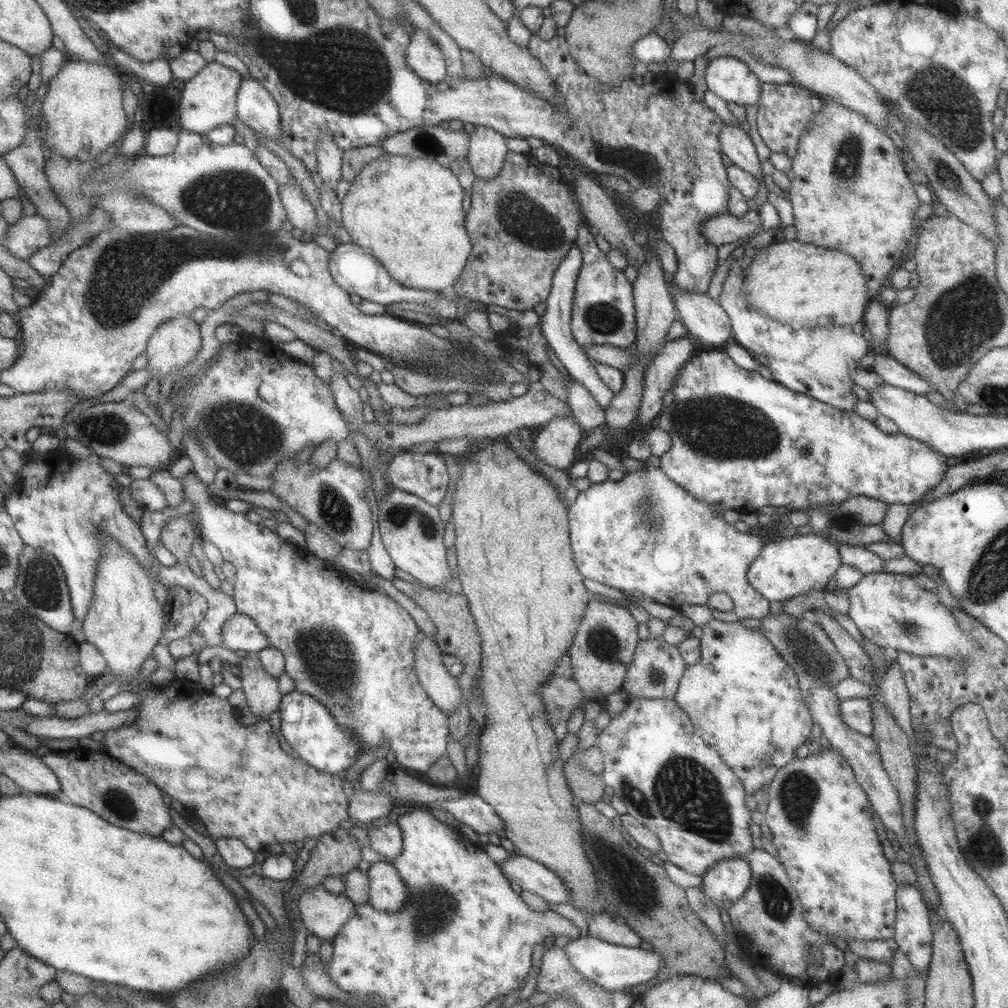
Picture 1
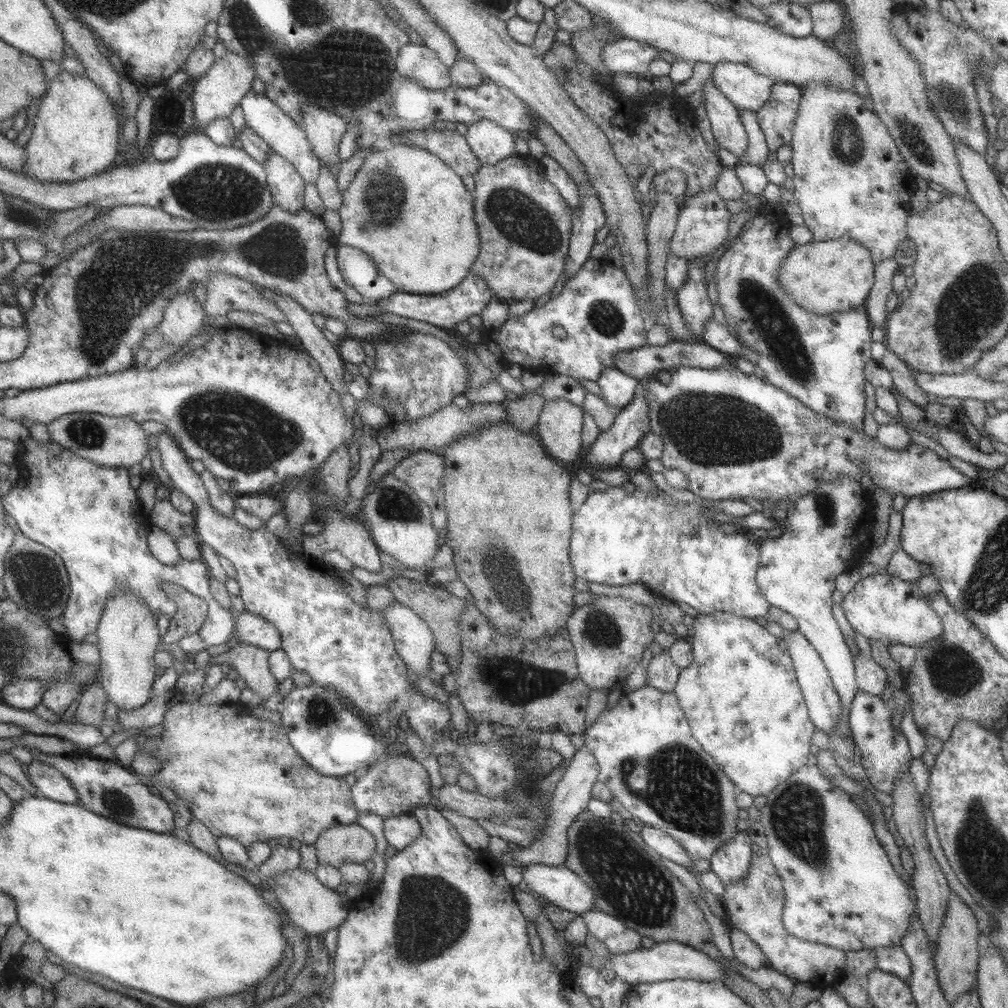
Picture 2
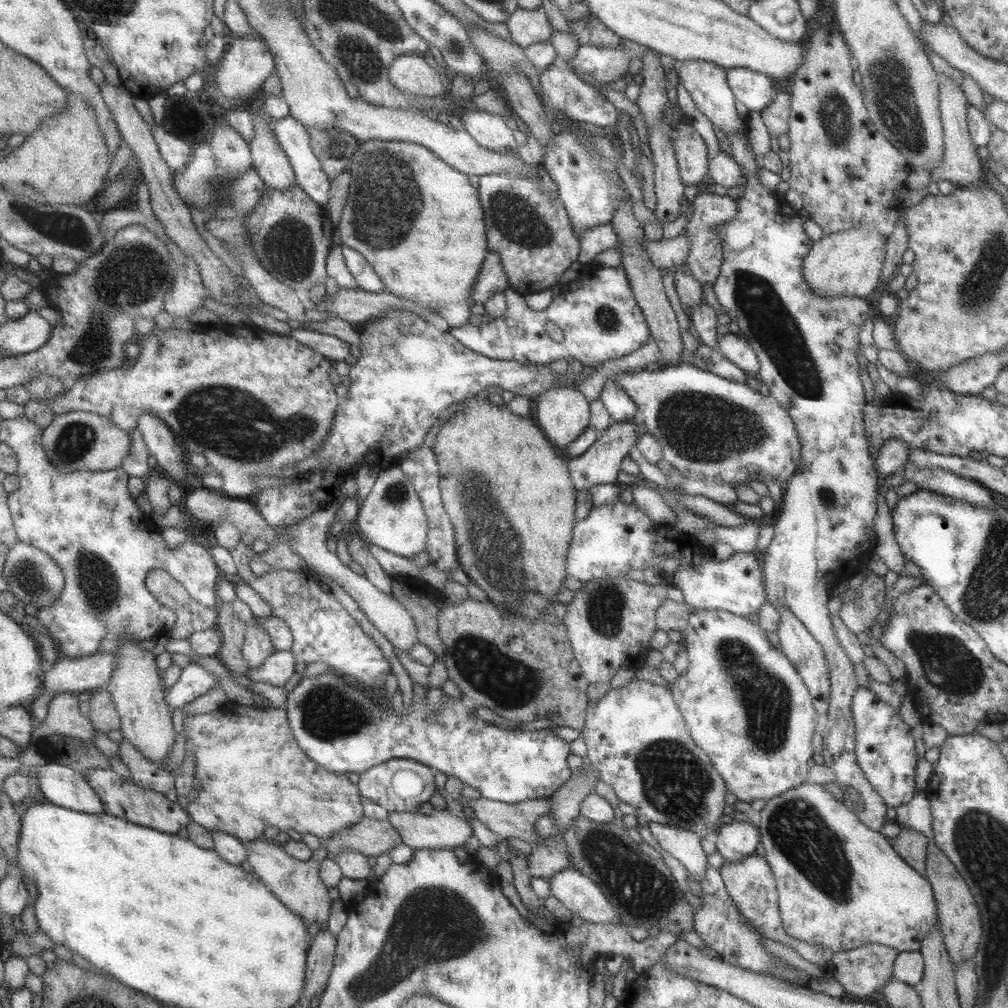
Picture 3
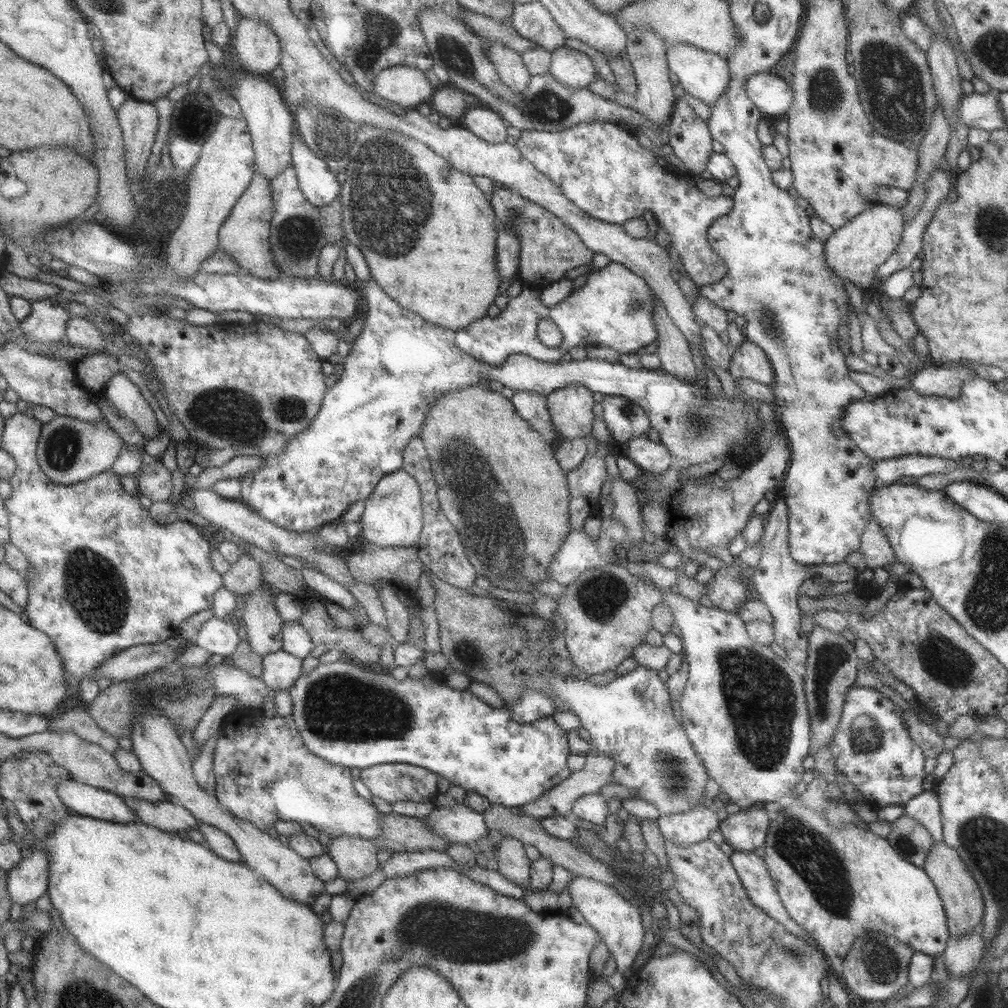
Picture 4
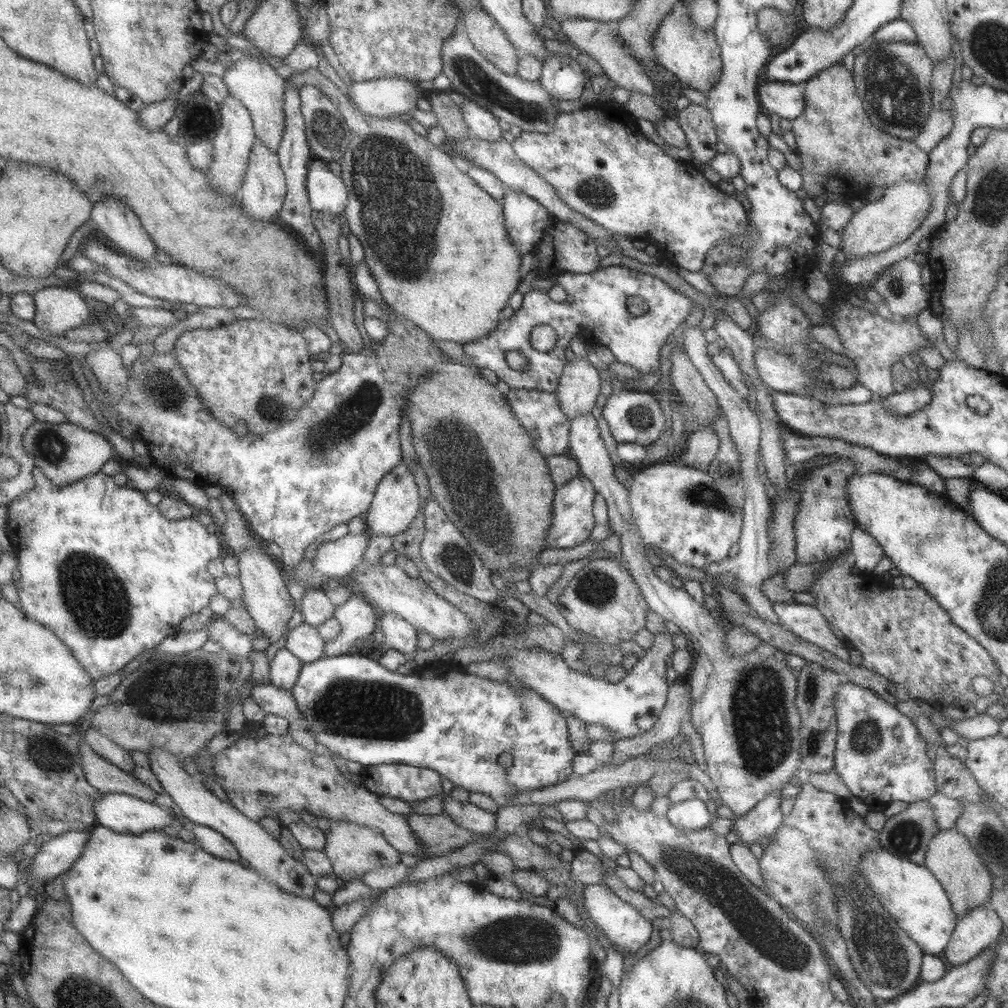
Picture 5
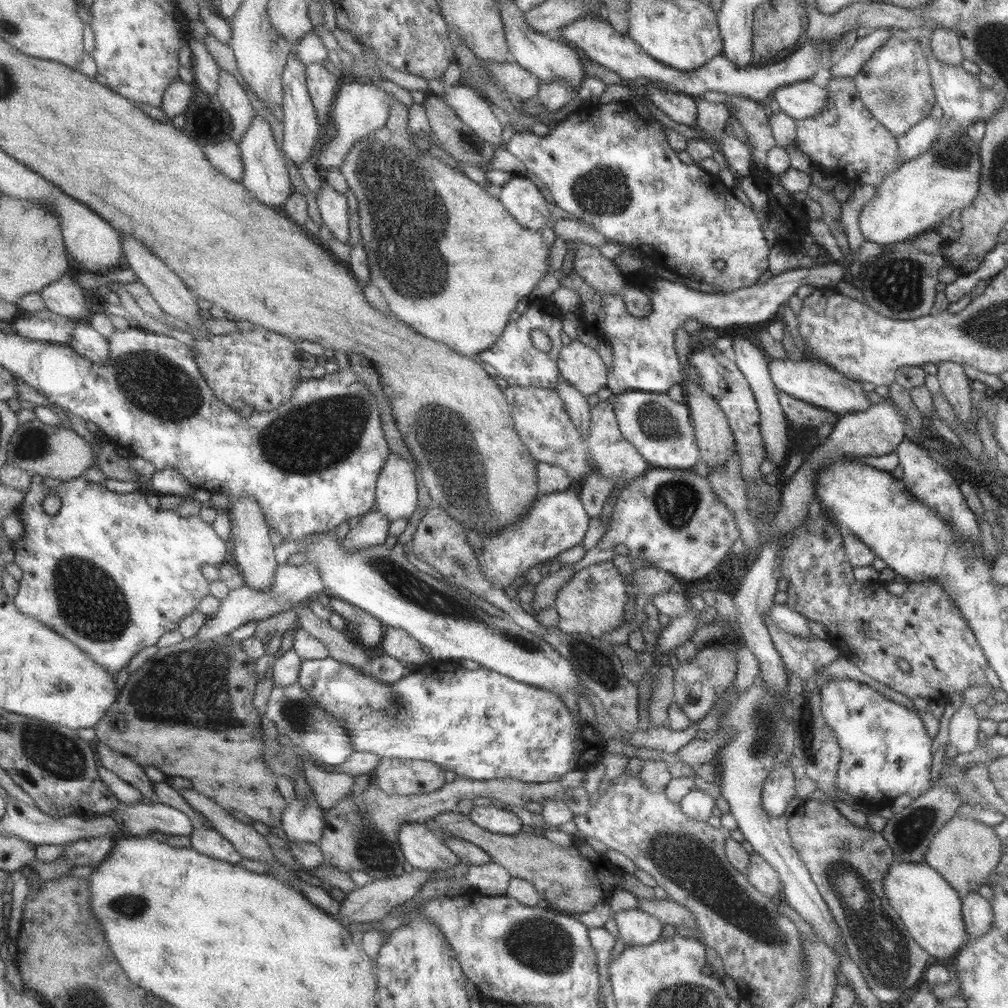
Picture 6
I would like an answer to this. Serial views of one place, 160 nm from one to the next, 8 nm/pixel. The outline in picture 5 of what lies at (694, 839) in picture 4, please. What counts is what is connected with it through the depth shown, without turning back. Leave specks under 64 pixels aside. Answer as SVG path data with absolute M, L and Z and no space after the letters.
M697 798L673 803L664 816L673 827L681 831L699 831L708 827L709 822L705 803Z

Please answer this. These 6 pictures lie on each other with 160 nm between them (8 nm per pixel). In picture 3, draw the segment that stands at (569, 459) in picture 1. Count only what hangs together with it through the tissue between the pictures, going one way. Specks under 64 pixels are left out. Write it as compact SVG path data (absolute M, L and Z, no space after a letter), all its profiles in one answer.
M571 387L548 388L531 403L535 423L559 448L566 448L589 427L588 400Z

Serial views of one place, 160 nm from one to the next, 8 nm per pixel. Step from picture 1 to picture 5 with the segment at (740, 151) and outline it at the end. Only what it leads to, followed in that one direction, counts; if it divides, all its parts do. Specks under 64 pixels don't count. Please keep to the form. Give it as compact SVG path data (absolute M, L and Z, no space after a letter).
M676 5L675 9L661 20L657 30L654 30L652 49L662 68L675 76L679 84L686 85L697 92L706 94L721 76L720 48L714 31L699 30L689 19L687 11L680 5Z

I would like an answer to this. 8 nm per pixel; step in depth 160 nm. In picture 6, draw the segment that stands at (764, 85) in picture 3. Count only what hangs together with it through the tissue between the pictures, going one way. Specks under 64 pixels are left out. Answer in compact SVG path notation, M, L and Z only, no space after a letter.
M809 81L777 87L773 98L781 112L793 120L807 119L817 114L826 102L826 90Z

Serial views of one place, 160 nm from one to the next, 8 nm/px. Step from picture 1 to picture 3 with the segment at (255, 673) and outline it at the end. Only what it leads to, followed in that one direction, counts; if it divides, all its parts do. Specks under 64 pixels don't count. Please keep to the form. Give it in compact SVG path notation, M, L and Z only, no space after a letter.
M256 617L247 623L244 632L240 653L248 668L257 668L264 663L264 660L274 651L269 640L269 635L264 628L256 622Z

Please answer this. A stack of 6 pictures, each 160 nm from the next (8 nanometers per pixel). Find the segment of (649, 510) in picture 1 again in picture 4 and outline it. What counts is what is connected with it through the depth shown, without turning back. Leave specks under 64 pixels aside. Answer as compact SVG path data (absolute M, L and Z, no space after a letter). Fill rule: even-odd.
M602 517L600 522L600 529L597 537L592 539L587 535L583 529L575 529L569 531L567 536L563 539L559 550L553 554L550 560L549 568L546 571L546 580L551 579L558 582L563 587L569 583L577 580L584 570L590 568L601 568L611 562L616 562L614 544L621 544L625 549L626 530L613 517ZM735 557L734 563L725 565L722 564L721 568L713 573L713 576L703 586L705 588L704 595L709 598L713 607L725 612L737 612L738 608L751 597L747 592L746 579L741 574L739 565L735 562L740 561Z

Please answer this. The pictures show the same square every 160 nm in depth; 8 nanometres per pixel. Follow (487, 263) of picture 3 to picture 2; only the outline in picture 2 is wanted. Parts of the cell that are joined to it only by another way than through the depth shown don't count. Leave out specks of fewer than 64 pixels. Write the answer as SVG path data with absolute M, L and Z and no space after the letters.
M469 274L463 281L451 290L437 295L419 295L399 291L387 298L383 298L374 303L383 310L383 313L391 313L405 318L418 320L433 326L448 329L466 323L467 317L472 314L481 314L481 310L491 300L493 293L477 275Z

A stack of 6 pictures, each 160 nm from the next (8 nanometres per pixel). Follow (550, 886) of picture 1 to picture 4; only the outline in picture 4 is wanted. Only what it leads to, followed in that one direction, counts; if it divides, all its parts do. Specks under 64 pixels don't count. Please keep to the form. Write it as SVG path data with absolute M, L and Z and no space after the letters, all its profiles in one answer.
M571 876L566 886L572 905L582 914L584 922L598 932L609 955L614 958L616 972L623 975L633 964L643 940L643 926L637 907L619 896L612 886L584 876Z

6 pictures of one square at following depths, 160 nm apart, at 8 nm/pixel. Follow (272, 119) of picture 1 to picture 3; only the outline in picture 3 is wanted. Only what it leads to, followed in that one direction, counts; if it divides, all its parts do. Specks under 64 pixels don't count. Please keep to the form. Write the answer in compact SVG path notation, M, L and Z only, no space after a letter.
M291 115L274 119L268 124L273 136L278 140L279 146L283 149L291 168L293 169L296 185L303 189L303 192L313 202L322 206L327 204L330 191L330 178L321 170L317 157L310 147L308 130L297 122Z

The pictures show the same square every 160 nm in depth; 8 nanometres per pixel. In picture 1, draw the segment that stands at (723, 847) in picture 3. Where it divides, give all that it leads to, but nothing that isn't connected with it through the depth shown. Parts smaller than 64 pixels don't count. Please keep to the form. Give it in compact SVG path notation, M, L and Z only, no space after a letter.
M724 858L701 875L701 892L719 908L728 909L745 894L751 878L745 858Z

